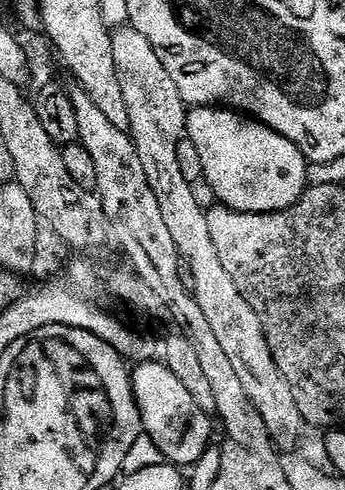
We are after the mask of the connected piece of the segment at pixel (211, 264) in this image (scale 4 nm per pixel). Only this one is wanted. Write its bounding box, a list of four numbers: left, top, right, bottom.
[111,28,305,446]

